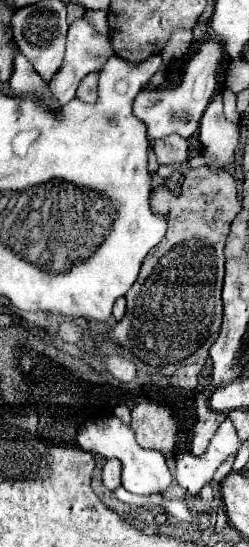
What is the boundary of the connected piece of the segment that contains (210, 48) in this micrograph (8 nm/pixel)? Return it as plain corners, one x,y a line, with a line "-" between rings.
216,38
206,40
196,54
190,60
204,60
204,62
188,62
182,82
174,88
174,90
160,90
160,88
152,88
152,90
142,90
132,106
134,116
138,116
146,128
148,128
148,140
154,142
158,138
166,138
170,134
178,134
182,138
190,138
198,126
200,126
200,118
206,110
206,106
210,104
212,96
216,94
216,64
210,62
210,58
198,56
198,54
224,54
222,44

